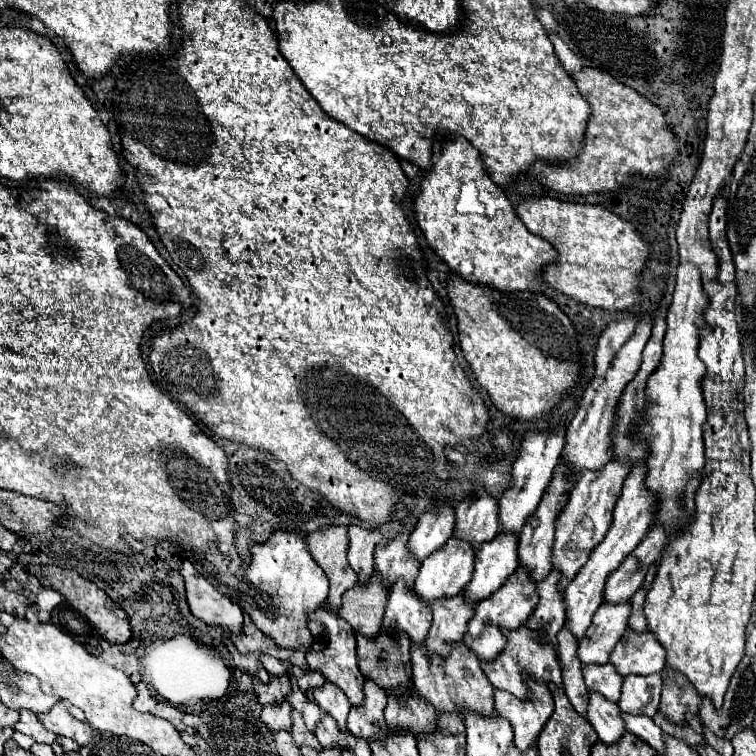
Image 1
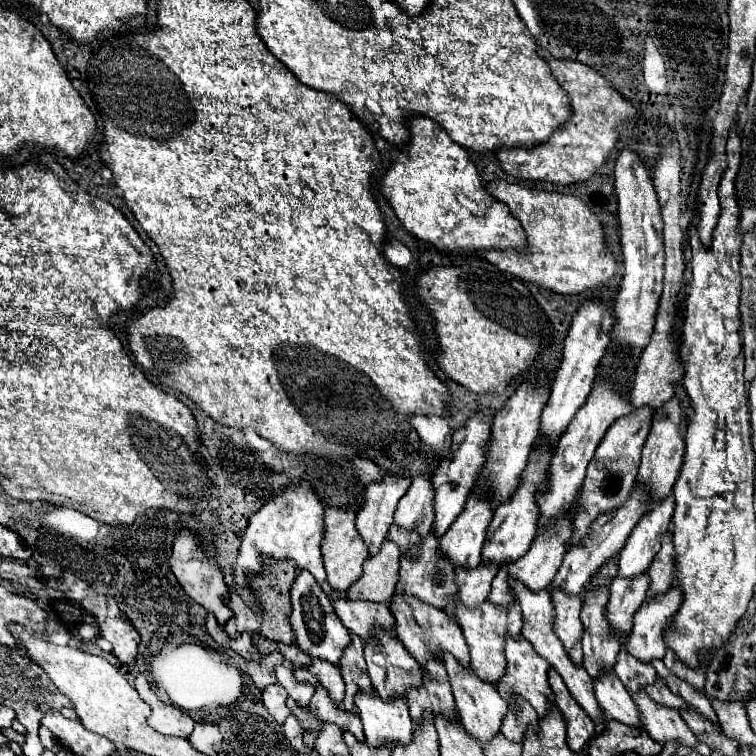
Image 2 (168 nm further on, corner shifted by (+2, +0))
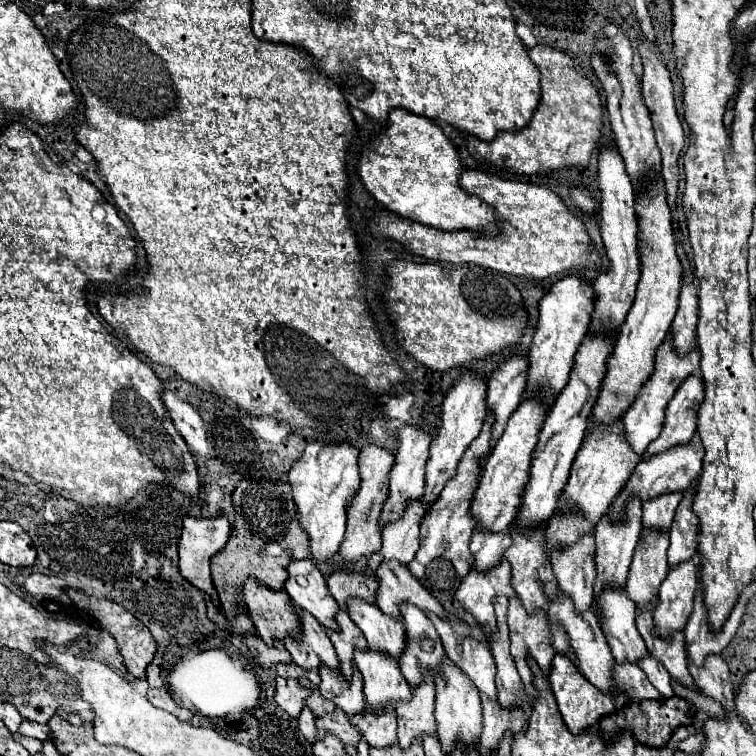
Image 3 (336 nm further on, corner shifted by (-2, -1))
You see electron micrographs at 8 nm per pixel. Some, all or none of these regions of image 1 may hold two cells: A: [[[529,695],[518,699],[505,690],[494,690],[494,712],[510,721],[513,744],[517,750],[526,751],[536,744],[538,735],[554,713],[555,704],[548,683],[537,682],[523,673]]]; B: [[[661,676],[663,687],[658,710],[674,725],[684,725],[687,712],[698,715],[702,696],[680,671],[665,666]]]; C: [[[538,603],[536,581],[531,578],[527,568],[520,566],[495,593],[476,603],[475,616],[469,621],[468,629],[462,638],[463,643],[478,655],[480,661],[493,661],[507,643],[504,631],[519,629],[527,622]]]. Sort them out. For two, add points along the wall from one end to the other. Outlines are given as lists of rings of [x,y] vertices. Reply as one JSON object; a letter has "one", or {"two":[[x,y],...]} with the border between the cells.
{"A":"one","B":"one","C":"one"}

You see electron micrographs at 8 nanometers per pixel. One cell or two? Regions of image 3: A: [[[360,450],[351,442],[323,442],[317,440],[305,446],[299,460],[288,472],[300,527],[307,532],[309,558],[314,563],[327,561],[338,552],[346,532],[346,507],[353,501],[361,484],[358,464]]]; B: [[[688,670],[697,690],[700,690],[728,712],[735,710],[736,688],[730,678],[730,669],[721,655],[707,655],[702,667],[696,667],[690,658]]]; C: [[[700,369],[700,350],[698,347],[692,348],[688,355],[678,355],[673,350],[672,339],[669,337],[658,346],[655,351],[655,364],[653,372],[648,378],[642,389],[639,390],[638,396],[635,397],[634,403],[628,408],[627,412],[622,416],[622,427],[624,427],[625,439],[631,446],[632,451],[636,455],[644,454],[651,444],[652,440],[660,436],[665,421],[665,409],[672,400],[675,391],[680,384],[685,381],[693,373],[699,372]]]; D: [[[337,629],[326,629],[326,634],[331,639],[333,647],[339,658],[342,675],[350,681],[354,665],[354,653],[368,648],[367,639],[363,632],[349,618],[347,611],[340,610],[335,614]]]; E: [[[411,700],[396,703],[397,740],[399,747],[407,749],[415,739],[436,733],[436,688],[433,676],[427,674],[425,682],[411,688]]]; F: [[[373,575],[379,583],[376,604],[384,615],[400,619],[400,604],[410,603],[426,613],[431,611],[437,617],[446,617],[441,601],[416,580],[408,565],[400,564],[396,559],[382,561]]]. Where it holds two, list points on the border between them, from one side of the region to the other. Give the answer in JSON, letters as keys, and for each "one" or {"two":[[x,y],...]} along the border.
{"A":"one","B":"one","C":"one","D":"one","E":"one","F":"one"}

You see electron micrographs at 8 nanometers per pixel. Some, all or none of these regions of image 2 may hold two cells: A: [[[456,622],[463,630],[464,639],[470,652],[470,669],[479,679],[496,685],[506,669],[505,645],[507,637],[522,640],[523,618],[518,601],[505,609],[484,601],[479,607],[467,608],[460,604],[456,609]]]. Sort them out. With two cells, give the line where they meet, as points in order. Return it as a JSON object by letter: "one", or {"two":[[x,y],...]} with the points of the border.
{"A":"one"}

